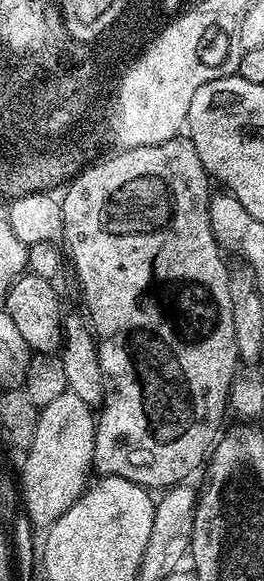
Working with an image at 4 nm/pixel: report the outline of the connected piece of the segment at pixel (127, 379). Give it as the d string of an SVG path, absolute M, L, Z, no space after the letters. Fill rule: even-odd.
M179 136L179 146L171 146L171 140L151 144L143 148L131 148L113 152L102 162L86 165L85 169L68 183L65 195L60 195L61 215L63 216L63 246L67 258L77 269L81 290L85 293L85 306L89 309L88 321L95 331L99 364L105 381L105 401L99 407L96 419L95 448L93 449L93 470L98 475L119 476L146 488L161 486L168 488L178 482L192 479L197 469L206 465L207 459L222 433L221 421L227 415L229 389L239 370L237 345L235 344L235 320L231 316L231 288L229 287L230 267L225 267L221 259L222 247L211 232L209 219L210 175L206 174L199 160L199 152L192 138Z

